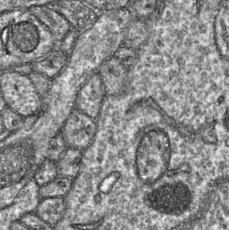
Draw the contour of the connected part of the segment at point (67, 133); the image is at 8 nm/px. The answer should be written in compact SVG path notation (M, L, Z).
M74 108L66 119L60 134L67 147L85 149L96 132L95 120Z

